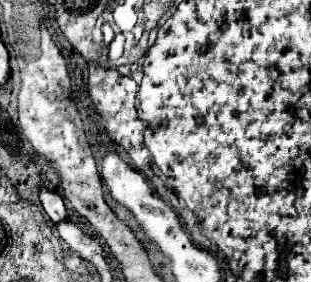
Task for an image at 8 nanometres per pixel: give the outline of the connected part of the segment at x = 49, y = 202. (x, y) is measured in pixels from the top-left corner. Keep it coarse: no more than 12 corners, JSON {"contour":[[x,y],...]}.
{"contour":[[42,189],[40,203],[54,223],[66,221],[68,211],[56,191]]}

